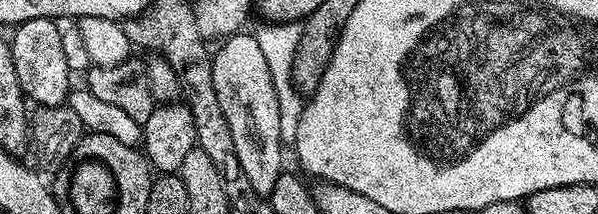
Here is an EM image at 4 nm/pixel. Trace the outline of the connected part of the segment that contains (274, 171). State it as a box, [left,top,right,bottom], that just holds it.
[211,32,285,197]

